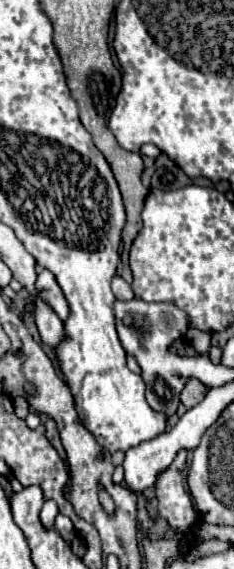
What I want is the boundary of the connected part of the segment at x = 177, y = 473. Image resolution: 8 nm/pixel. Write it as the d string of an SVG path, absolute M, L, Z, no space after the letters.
M183 449L179 451L171 467L159 475L155 487L157 487L157 499L159 499L159 515L167 519L167 523L175 531L189 531L197 523L197 511L193 509L191 497L187 495L183 487L183 477L181 469L185 467L189 451Z

